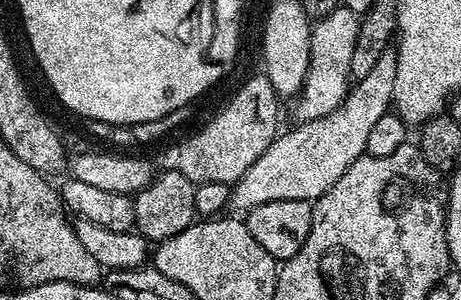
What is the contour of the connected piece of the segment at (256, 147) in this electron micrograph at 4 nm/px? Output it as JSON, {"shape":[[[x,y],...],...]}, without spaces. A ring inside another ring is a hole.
{"shape":[[[256,72],[256,75],[197,134],[190,135],[177,148],[175,169],[180,170],[182,176],[186,176],[186,180],[190,180],[196,186],[223,182],[235,184],[247,172],[250,164],[254,164],[254,160],[258,160],[258,156],[262,156],[262,152],[266,152],[266,148],[270,148],[270,144],[276,139],[276,125],[280,122],[279,104],[281,105],[276,89],[272,87],[270,80],[265,78],[263,73]]]}

